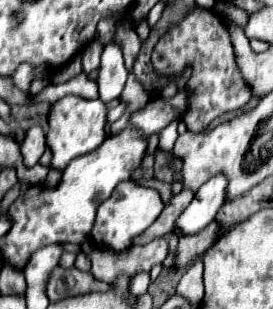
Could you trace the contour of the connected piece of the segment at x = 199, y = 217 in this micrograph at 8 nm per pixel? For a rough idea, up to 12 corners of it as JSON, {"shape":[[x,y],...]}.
{"shape":[[217,177],[195,193],[175,219],[181,235],[201,231],[225,201],[225,179]]}

